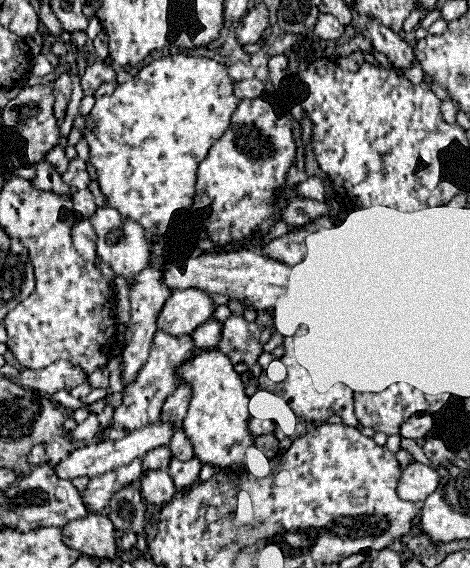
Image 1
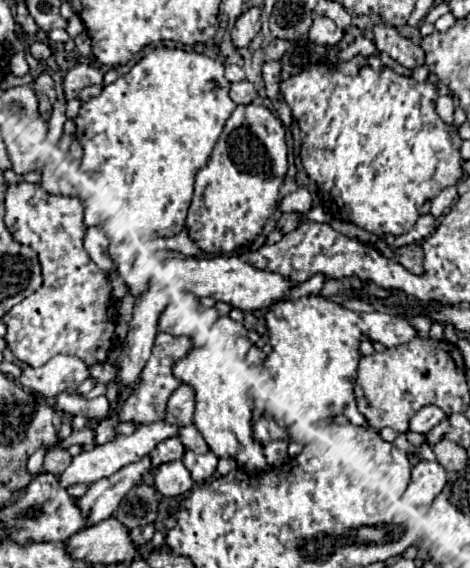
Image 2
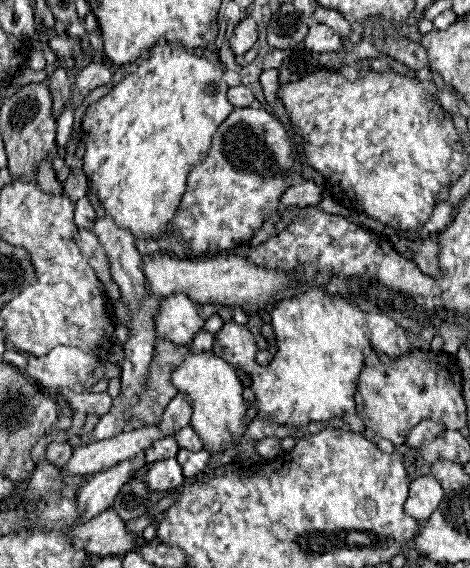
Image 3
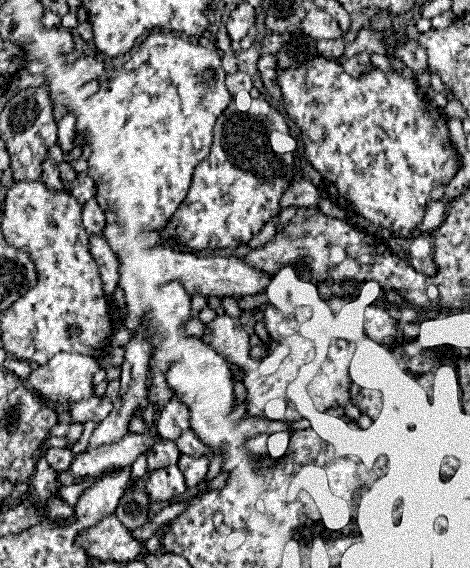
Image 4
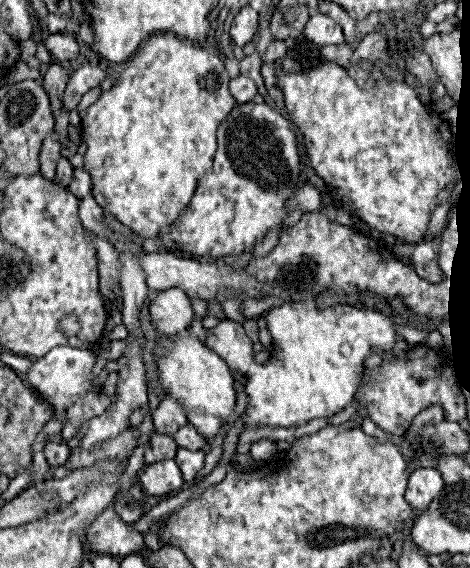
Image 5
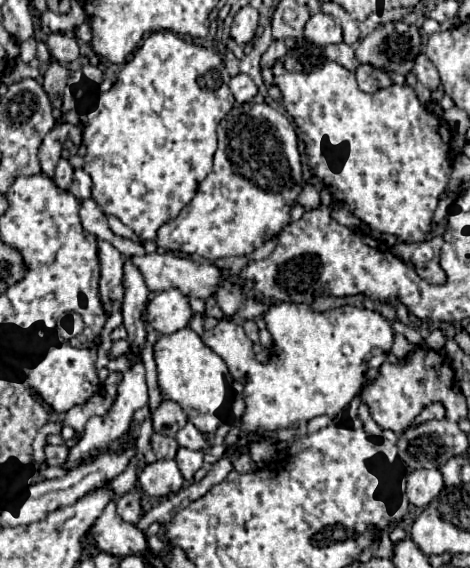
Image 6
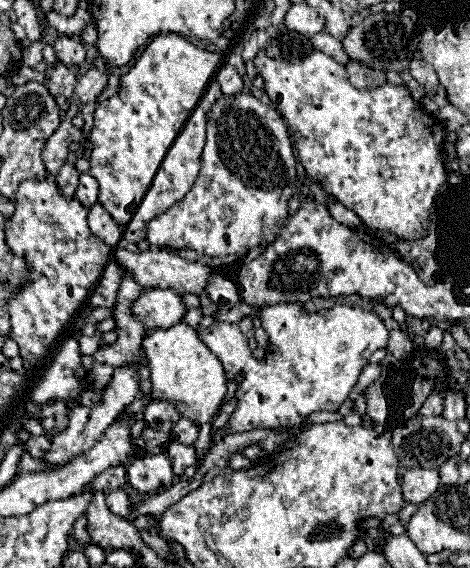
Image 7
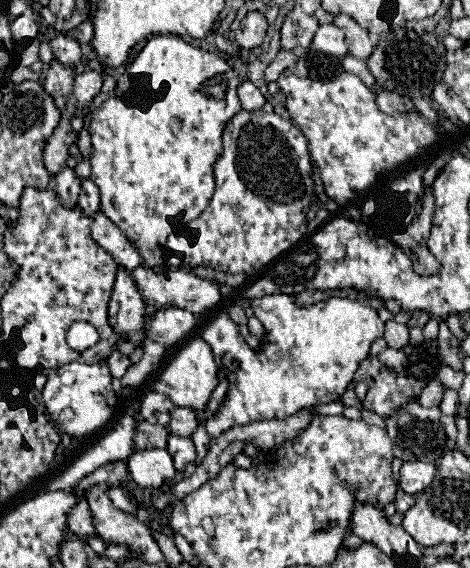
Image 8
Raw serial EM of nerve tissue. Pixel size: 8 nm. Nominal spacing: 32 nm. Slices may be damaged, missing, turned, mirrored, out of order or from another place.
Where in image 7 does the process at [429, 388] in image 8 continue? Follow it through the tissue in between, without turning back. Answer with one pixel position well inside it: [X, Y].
[435, 406]

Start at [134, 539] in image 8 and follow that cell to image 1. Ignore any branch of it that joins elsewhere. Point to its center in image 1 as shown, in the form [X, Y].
[97, 537]

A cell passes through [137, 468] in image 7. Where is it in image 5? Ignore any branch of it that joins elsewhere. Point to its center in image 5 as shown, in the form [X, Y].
[161, 479]

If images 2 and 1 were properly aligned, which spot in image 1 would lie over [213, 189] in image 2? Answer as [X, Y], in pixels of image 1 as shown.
[218, 180]

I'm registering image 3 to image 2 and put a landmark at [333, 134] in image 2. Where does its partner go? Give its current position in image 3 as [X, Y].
[337, 132]

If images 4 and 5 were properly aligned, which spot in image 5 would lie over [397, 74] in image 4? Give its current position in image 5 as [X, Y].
[400, 80]

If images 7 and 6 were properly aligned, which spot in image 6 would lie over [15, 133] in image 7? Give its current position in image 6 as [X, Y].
[10, 130]

